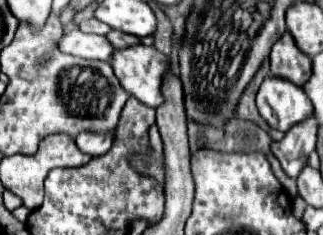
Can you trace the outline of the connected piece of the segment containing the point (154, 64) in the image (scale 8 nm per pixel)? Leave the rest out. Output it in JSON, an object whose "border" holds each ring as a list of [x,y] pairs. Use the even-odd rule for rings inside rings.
{"border":[[[132,45],[118,49],[110,61],[120,85],[138,101],[156,109],[162,105],[162,81],[170,71],[168,57],[156,47]]]}

